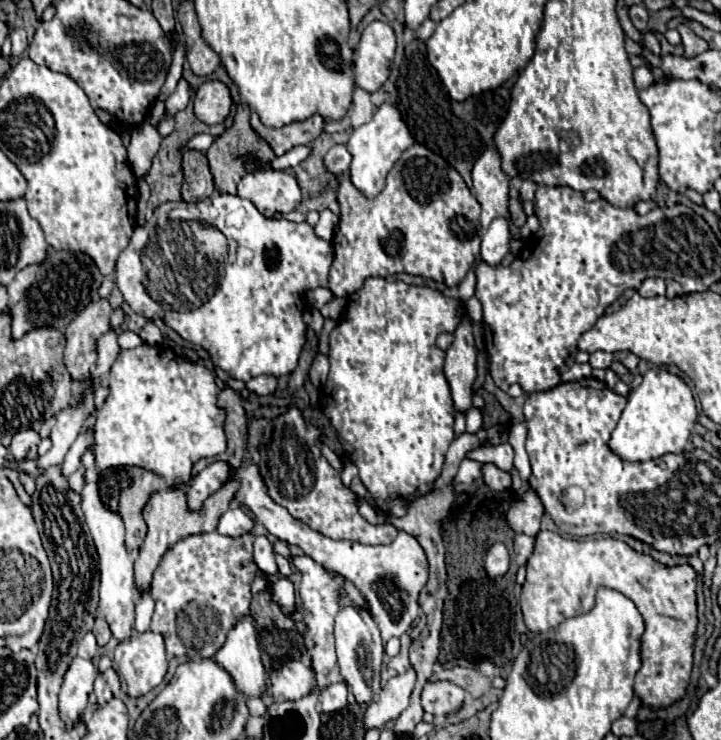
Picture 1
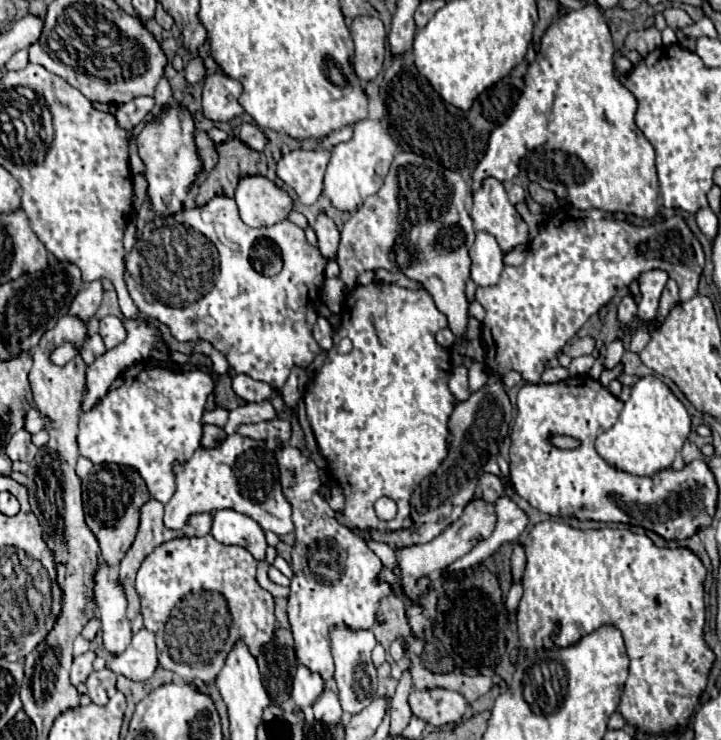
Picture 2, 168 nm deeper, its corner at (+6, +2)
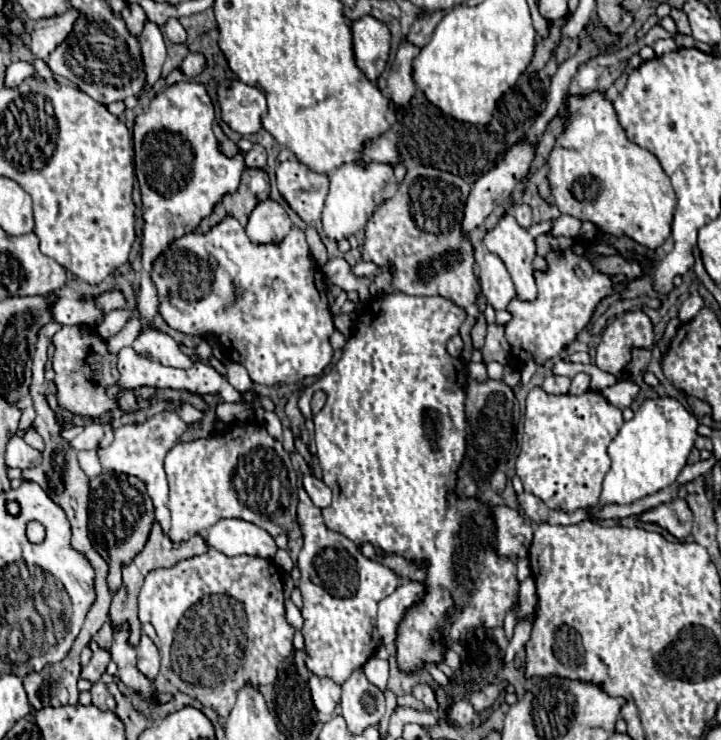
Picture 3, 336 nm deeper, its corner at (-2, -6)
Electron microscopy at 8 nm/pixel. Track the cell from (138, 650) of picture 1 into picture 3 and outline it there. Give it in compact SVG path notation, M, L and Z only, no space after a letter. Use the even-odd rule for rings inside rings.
M141 635L141 643L137 647L137 667L139 667L139 671L147 679L155 679L159 675L159 663L161 663L161 655L159 655L157 645L147 635Z

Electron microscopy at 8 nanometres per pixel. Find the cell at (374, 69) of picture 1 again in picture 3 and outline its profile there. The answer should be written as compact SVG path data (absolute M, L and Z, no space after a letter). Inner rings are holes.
M361 17L351 25L353 31L353 51L355 61L365 73L365 77L375 83L377 77L383 73L387 59L389 59L389 43L391 33L385 23L377 21L375 17Z

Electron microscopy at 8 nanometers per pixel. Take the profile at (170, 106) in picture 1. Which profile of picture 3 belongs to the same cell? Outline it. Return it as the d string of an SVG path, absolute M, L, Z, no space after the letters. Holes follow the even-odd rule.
M189 53L185 57L185 61L181 63L181 71L187 75L187 77L193 77L197 73L203 71L203 57L199 53Z

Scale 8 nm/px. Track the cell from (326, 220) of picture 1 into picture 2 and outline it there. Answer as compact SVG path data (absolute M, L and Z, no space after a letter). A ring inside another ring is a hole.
M321 213L317 217L317 223L315 223L315 233L319 239L319 251L329 259L335 257L337 245L339 245L339 229L333 223L333 219L327 217L325 213Z

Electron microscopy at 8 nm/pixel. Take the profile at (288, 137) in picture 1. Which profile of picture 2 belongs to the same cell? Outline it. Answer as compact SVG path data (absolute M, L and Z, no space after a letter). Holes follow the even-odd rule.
M243 123L243 125L241 125L239 139L241 139L247 147L251 147L251 149L255 149L255 151L263 151L263 147L265 147L265 143L267 143L267 139L265 139L265 135L259 131L259 127L257 127L257 125L251 125L251 123Z

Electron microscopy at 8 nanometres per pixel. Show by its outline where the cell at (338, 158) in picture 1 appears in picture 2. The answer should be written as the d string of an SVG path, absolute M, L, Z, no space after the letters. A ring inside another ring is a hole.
M295 149L277 161L277 177L287 183L303 205L313 205L323 189L323 175L331 153L325 149Z

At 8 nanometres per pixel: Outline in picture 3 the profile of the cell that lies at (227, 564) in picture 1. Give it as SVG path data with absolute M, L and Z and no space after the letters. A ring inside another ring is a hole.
M209 549L203 555L179 561L175 567L153 569L139 593L139 619L149 621L161 639L161 673L169 683L215 709L221 719L233 709L241 685L247 681L253 685L273 683L281 661L293 653L293 629L285 621L281 571L273 561L261 557L227 557Z

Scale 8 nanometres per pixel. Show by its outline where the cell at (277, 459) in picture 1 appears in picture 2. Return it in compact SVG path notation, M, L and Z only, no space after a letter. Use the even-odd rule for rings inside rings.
M285 445L277 449L277 463L279 463L279 473L281 473L281 487L287 497L287 501L293 507L293 523L295 523L295 545L291 551L291 569L293 569L293 579L291 579L291 595L289 595L289 623L291 631L295 637L295 653L301 665L309 667L311 671L319 673L325 681L333 677L333 655L329 647L329 631L335 625L345 625L353 631L359 629L371 629L375 623L375 615L379 611L379 601L391 595L389 583L381 583L377 575L381 573L381 559L367 547L367 543L349 531L347 527L339 525L335 519L333 509L329 503L319 495L319 469L317 465L303 457L297 447Z

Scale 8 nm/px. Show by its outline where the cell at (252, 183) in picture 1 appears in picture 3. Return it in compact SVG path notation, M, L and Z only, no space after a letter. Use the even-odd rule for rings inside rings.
M269 197L257 203L257 207L251 211L247 235L253 243L277 243L289 233L291 227L293 223L285 207Z

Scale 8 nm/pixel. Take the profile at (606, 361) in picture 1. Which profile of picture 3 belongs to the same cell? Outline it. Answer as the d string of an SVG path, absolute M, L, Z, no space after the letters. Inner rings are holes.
M577 373L577 375L573 377L573 383L571 383L569 393L571 393L571 395L581 395L581 393L589 391L589 383L591 383L591 377L589 377L587 373Z

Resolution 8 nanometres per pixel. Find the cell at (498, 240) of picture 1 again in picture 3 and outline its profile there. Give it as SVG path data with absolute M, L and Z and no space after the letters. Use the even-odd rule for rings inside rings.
M485 253L485 257L477 263L477 279L483 297L493 305L493 309L505 309L515 297L511 275L505 269L503 261L493 253Z

